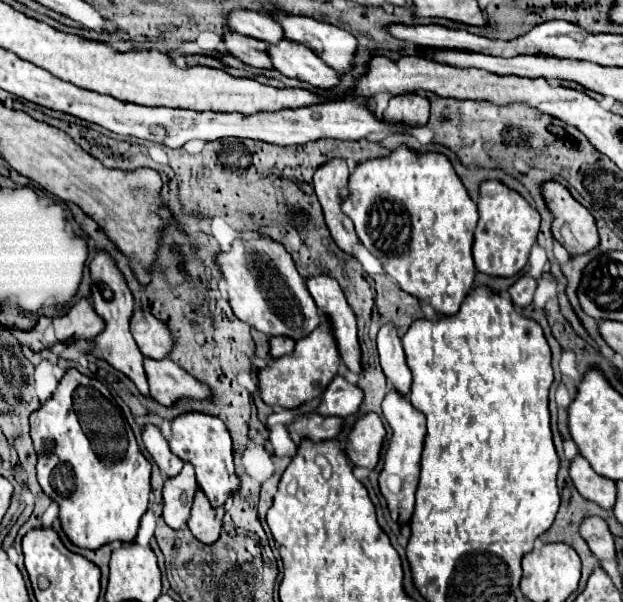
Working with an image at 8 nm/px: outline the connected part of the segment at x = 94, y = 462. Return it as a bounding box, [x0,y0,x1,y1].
[30,367,150,549]

